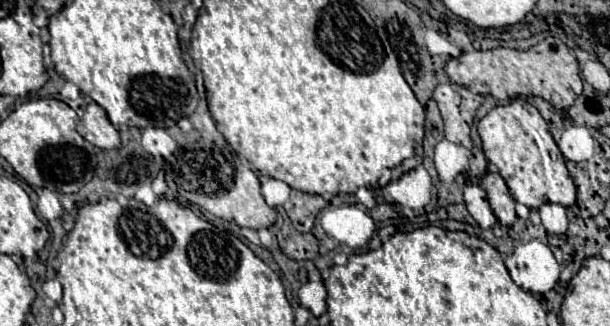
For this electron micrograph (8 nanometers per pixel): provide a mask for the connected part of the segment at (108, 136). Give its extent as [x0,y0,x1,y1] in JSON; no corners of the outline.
[78,103,120,149]

